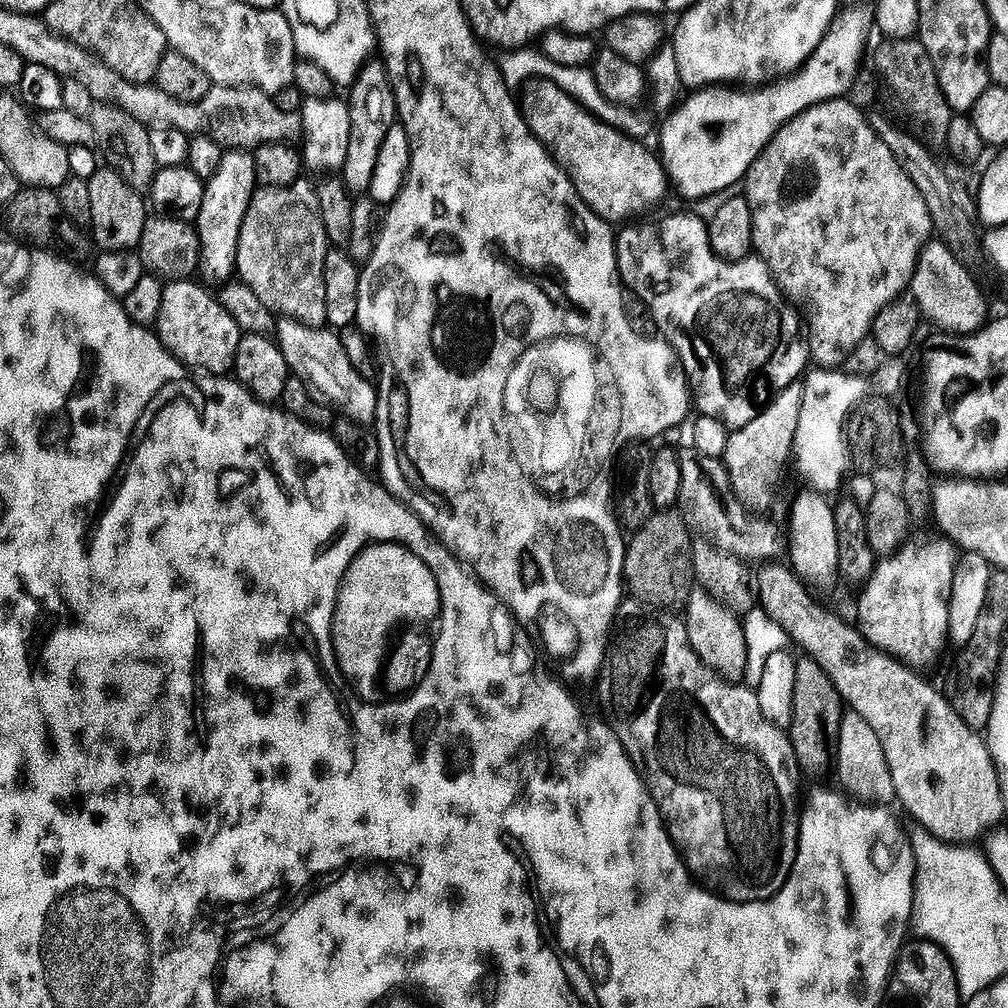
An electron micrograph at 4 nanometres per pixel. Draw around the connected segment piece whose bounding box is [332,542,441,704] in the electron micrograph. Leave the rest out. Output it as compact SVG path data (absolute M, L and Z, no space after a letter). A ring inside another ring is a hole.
M391 542L385 548L367 548L360 555L355 571L343 578L336 598L335 616L332 619L332 651L335 654L339 675L349 685L354 684L355 693L364 703L380 704L384 697L378 681L383 675L392 641L390 636L402 625L420 626L422 622L435 621L439 617L441 592L437 579L428 564L418 558L415 549L408 549L398 542Z

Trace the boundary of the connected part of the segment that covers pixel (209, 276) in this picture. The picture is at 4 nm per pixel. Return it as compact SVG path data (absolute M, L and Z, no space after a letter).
M248 152L225 153L218 173L207 181L202 210L199 211L194 225L200 254L198 272L199 275L202 274L201 281L205 285L223 287L237 273L239 236L257 186L255 157Z

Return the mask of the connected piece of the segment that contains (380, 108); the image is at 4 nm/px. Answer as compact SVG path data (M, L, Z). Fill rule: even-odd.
M380 58L369 59L351 87L352 94L347 103L350 124L348 152L346 152L345 164L340 169L340 176L342 176L346 186L344 187L345 191L351 197L360 198L369 193L374 168L377 166L378 150L381 148L382 142L385 141L388 129L387 122L384 122L384 114L389 88L387 68L383 59Z

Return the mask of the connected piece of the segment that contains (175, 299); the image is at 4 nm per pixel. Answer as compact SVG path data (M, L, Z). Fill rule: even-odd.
M181 278L175 282L164 284L162 294L162 310L160 319L156 321L154 328L160 337L164 349L169 352L175 360L179 360L185 369L197 368L197 373L210 376L227 377L233 371L236 362L236 351L238 342L242 335L238 323L230 316L226 309L220 304L215 295L207 296L205 289L199 283L191 284L188 278Z

